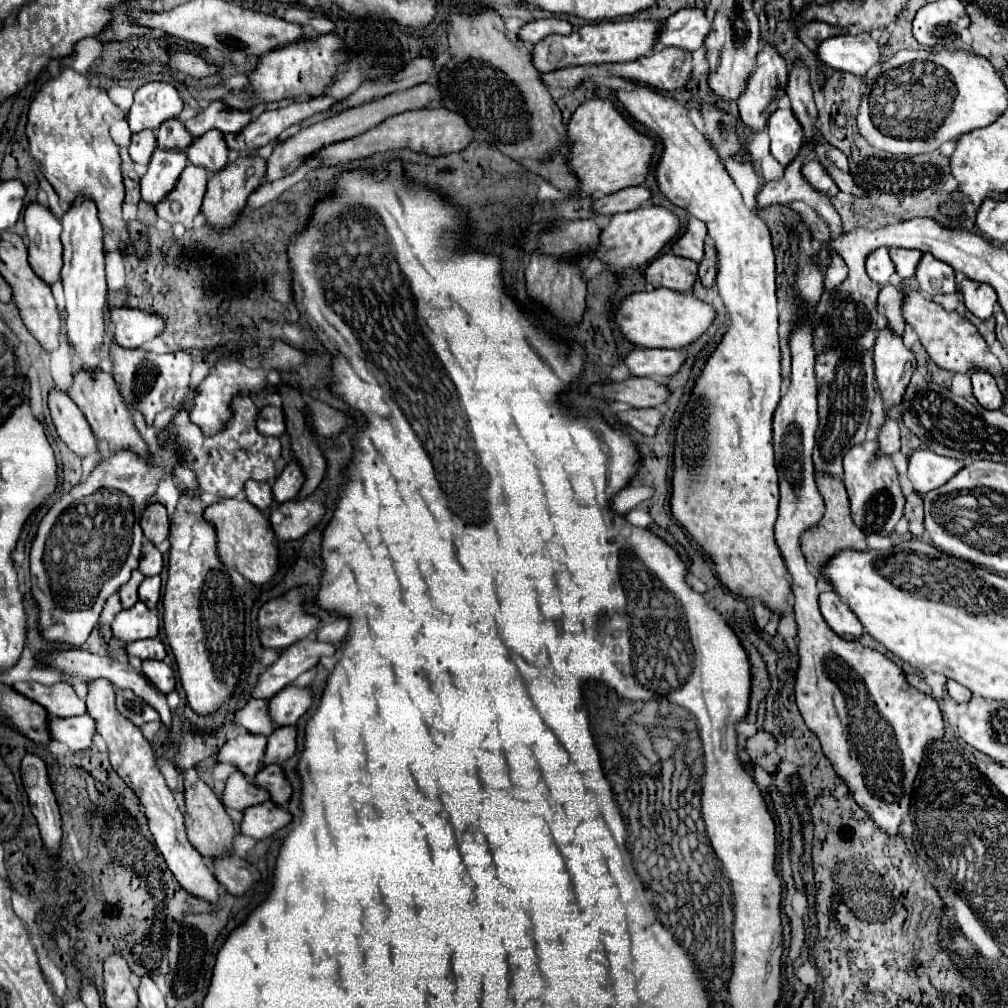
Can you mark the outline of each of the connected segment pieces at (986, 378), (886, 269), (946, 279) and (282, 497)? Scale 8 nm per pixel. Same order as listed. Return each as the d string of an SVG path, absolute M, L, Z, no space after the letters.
M972 370L970 378L972 378L972 386L974 386L974 396L982 408L988 408L988 410L1002 408L1004 396L996 384L996 378L990 372Z
M878 248L878 250L870 252L866 258L866 270L874 282L878 282L880 286L886 284L890 280L890 276L896 272L896 268L888 256L888 248Z
M924 254L922 260L918 262L916 278L920 284L920 290L936 296L936 294L954 294L956 284L954 284L954 270L950 264L936 260L932 254Z
M298 460L288 462L288 466L282 470L282 474L276 478L276 482L272 486L274 500L278 504L282 504L286 500L296 498L296 494L302 488L302 484L304 484L304 470L302 470L302 466L298 464Z

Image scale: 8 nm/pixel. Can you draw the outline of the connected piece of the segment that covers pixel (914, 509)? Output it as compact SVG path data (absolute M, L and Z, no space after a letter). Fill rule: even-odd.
M910 494L906 498L906 508L904 508L904 516L910 522L910 534L914 538L922 538L924 534L924 526L922 526L922 498L918 494Z

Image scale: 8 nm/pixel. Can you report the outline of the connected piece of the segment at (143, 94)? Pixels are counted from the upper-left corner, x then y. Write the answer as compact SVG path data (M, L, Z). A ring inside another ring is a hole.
M148 82L134 94L134 104L128 114L132 132L144 128L158 128L164 120L176 118L182 110L182 98L178 90L168 82Z

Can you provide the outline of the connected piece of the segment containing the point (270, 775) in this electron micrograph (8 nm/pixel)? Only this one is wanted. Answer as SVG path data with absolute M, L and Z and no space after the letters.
M280 764L264 766L264 768L256 774L254 782L256 782L260 788L264 788L264 790L270 792L270 800L272 800L274 804L286 804L286 802L290 800L290 796L292 796L292 784L290 784L288 778L284 776L284 770L282 770Z

